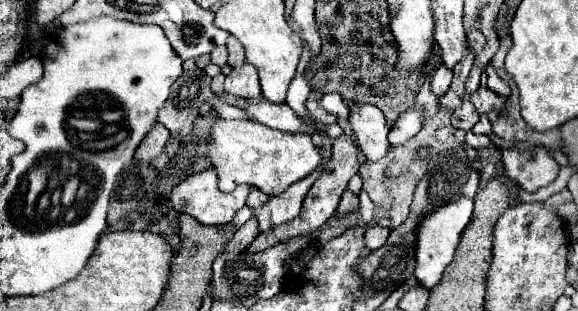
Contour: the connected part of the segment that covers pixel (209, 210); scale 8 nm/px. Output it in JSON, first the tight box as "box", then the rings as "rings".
{"box":[170,168,250,226],"rings":[[[206,168],[202,172],[196,172],[192,176],[188,176],[184,182],[180,182],[174,190],[172,190],[172,196],[170,196],[170,202],[174,206],[176,212],[182,212],[182,214],[188,214],[192,218],[196,218],[200,224],[206,224],[206,226],[224,226],[228,224],[234,214],[244,208],[246,204],[246,194],[248,194],[250,186],[248,184],[240,184],[234,192],[230,194],[224,194],[218,190],[216,186],[216,172],[214,168]]]}

